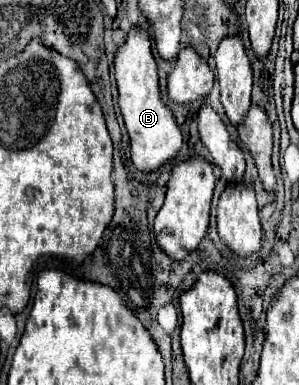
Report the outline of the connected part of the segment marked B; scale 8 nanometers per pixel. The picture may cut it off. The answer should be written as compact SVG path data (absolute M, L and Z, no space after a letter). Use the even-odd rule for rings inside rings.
M132 30L126 42L116 50L116 84L120 96L118 106L130 136L132 162L140 172L146 174L156 172L166 162L178 156L182 148L182 134L172 116L172 110L160 98L156 60L152 56L152 44L148 32Z

